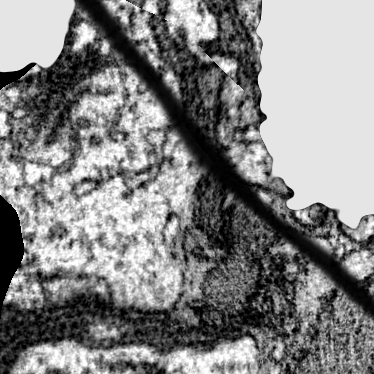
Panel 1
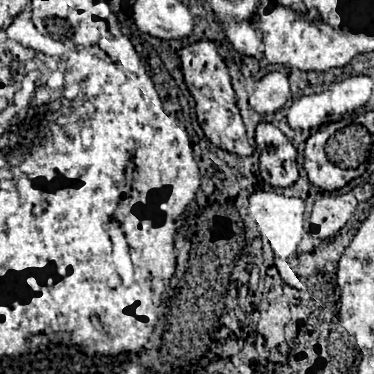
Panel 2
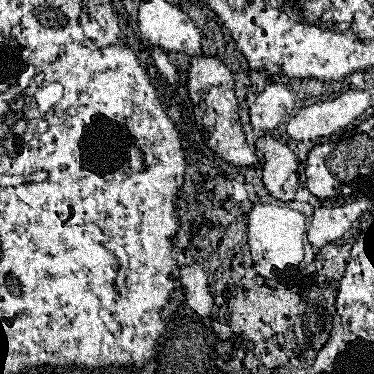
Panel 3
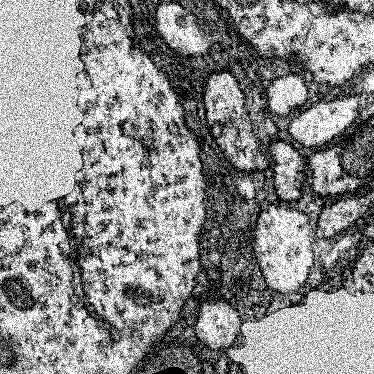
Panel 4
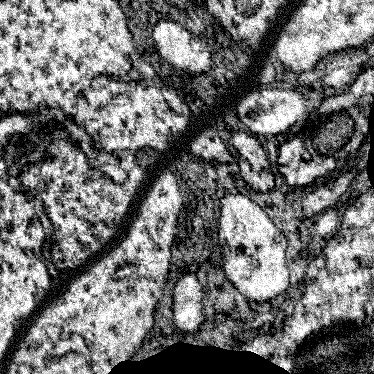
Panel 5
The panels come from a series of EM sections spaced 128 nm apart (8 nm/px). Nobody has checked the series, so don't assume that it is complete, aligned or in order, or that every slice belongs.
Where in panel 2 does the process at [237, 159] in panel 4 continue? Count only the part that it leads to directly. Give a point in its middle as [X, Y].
[206, 76]

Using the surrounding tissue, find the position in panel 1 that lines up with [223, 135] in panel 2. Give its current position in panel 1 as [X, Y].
[259, 182]

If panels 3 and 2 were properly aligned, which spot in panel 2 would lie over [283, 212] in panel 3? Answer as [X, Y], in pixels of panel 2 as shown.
[282, 206]

